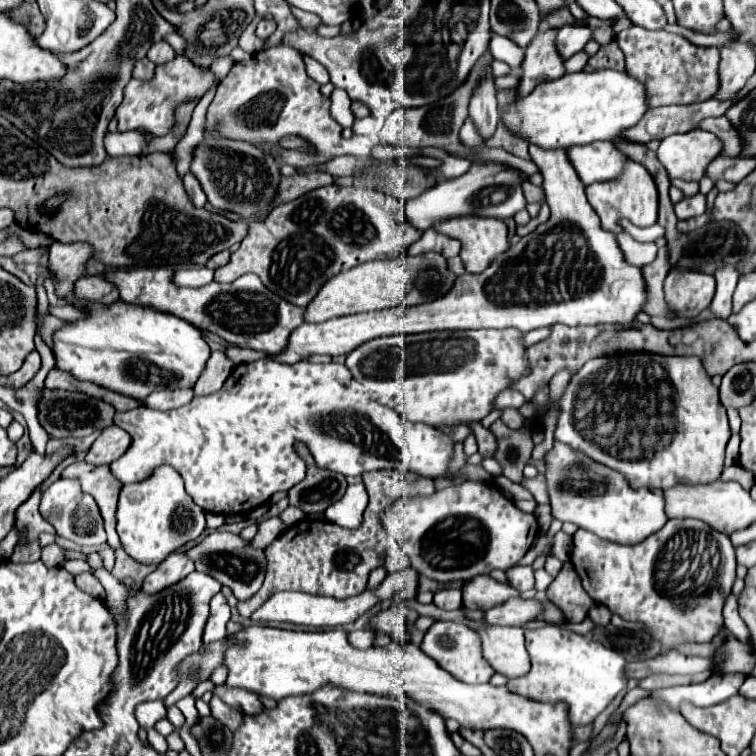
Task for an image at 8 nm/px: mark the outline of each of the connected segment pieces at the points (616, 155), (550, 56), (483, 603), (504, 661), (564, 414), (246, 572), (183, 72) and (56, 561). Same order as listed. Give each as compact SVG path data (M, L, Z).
M590 142L586 146L570 146L568 150L570 162L574 162L574 168L586 186L620 178L628 162L628 156L612 142Z
M556 30L538 34L526 48L526 56L522 62L522 76L516 88L518 100L530 94L540 82L564 76L564 62L558 58L558 54L554 54L554 34Z
M476 576L468 580L462 588L464 608L468 610L488 610L490 606L504 604L508 598L520 596L520 592L510 584L500 584L490 576Z
M486 626L478 634L482 638L482 652L496 672L506 678L518 678L530 672L530 656L526 654L522 628Z
M622 350L612 356L592 358L588 360L566 384L560 400L558 400L558 422L554 430L554 438L558 442L566 442L574 452L580 452L594 462L600 462L620 474L628 480L632 488L672 488L676 484L710 484L720 478L722 464L724 464L724 448L730 440L730 426L726 418L726 408L720 402L718 388L712 384L712 378L706 374L702 360L698 356L662 356L662 354L650 354L650 352L638 352L638 350Z
M212 532L204 540L200 540L194 548L190 548L186 552L186 556L194 562L196 570L206 572L212 578L218 578L218 582L222 582L224 586L230 586L238 600L250 600L260 590L260 586L264 582L266 558L264 558L262 550L248 548L248 542L244 542L236 534Z
M176 56L172 62L158 64L154 70L152 80L130 80L128 88L124 88L124 100L116 110L118 118L118 130L134 130L144 128L152 136L164 136L168 134L176 124L176 110L182 104L200 100L212 86L218 86L218 80L210 68L198 68L194 62L188 62L186 56Z
M52 544L48 548L42 550L42 562L48 566L48 568L56 568L60 564L64 564L68 558L64 556L64 548L60 548L58 544Z

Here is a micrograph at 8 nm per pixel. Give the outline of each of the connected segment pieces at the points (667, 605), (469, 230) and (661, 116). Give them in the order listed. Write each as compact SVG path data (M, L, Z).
M670 520L662 530L650 534L650 538L634 546L616 544L598 538L592 532L578 530L574 534L574 548L570 560L590 598L602 602L610 608L612 614L622 616L626 622L642 624L642 630L660 644L660 656L678 650L678 646L682 644L712 642L712 638L724 626L722 608L736 580L734 546L726 534L712 530L700 520Z
M452 218L452 222L442 222L436 230L462 242L460 258L470 274L484 272L498 254L510 248L508 228L496 218Z
M710 98L706 102L698 104L686 104L686 106L658 106L650 108L650 114L638 122L638 126L632 126L624 132L620 132L618 138L626 142L646 144L650 140L662 140L674 132L690 132L698 126L702 118L708 116L724 116L724 112L730 108L732 102L722 102L718 98Z

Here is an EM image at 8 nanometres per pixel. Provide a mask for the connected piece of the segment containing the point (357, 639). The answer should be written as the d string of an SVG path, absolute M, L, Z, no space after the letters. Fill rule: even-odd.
M357 630L348 633L350 644L357 648L370 647L373 644L375 637L376 633L372 630Z

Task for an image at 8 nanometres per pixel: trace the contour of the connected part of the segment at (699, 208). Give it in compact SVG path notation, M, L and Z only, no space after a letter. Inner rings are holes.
M700 192L692 198L684 198L678 204L674 204L674 212L676 212L678 220L696 218L696 216L704 214L704 210L706 210L706 196L700 194Z

